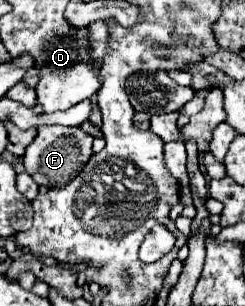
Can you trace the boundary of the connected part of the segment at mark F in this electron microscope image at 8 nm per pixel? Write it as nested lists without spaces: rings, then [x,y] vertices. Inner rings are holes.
[[[43,125],[39,127],[39,135],[27,147],[23,155],[25,171],[33,177],[41,187],[65,187],[71,179],[75,179],[83,165],[89,161],[93,137],[81,131],[81,127],[61,127],[61,125]]]

